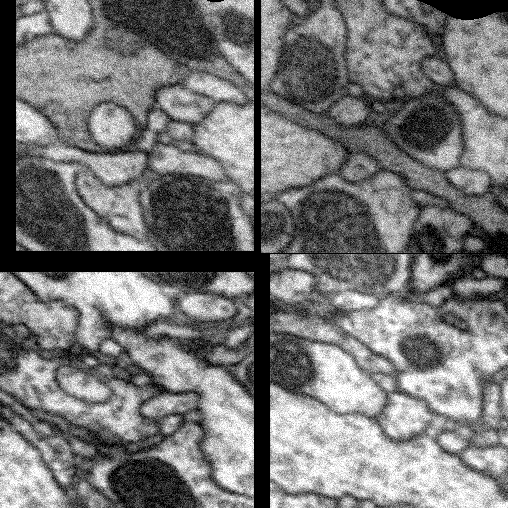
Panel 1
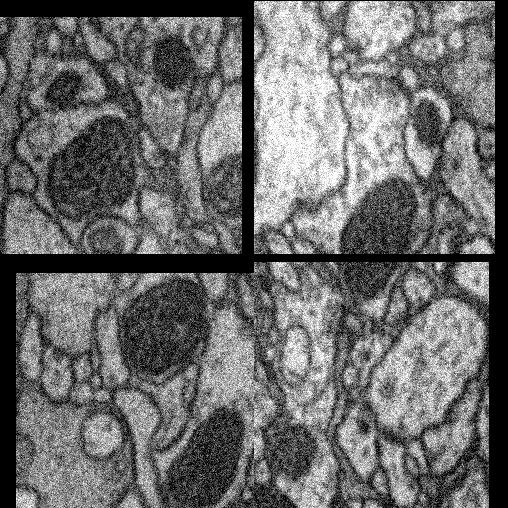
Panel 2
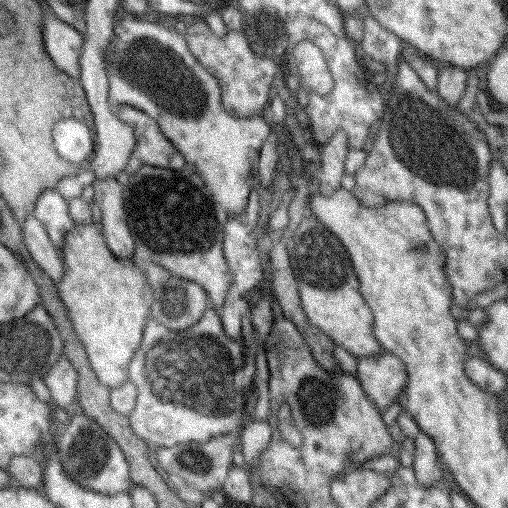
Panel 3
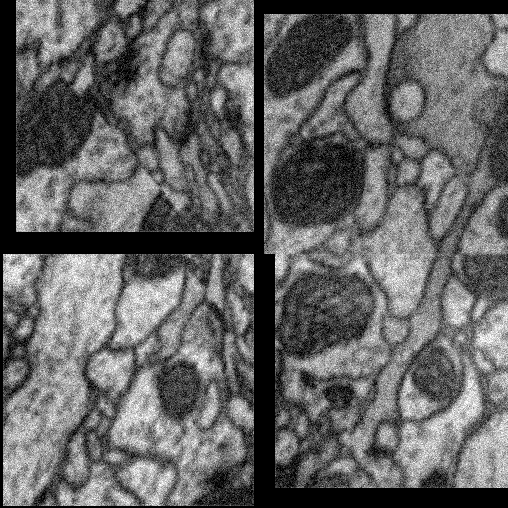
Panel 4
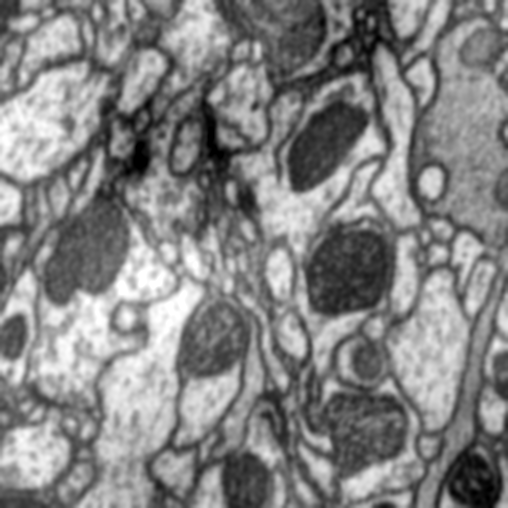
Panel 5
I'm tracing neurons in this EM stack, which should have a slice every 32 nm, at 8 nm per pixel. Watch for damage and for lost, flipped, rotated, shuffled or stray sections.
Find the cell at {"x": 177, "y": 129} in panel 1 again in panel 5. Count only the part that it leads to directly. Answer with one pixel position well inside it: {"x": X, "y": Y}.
{"x": 437, "y": 253}

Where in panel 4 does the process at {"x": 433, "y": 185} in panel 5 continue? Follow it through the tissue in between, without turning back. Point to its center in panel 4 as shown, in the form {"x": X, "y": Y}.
{"x": 406, "y": 100}

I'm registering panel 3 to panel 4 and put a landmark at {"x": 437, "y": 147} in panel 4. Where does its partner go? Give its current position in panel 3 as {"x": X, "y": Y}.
{"x": 49, "y": 192}

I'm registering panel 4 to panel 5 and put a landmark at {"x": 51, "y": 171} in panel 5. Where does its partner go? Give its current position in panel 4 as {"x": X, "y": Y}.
{"x": 23, "y": 46}

